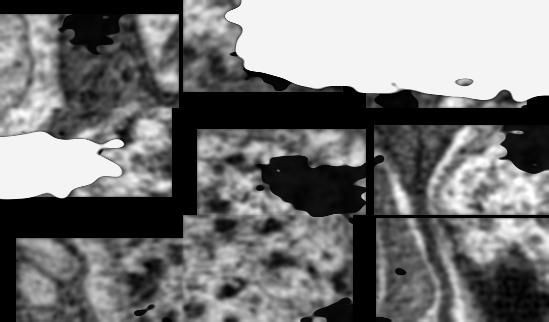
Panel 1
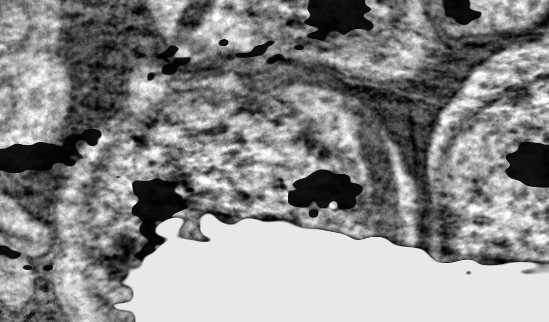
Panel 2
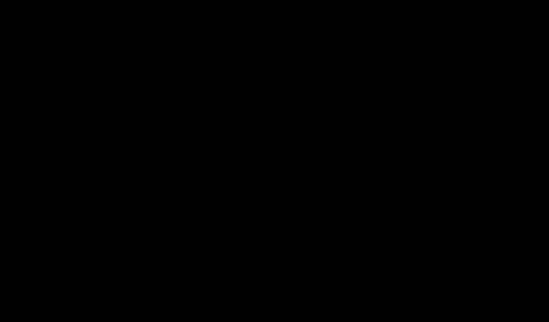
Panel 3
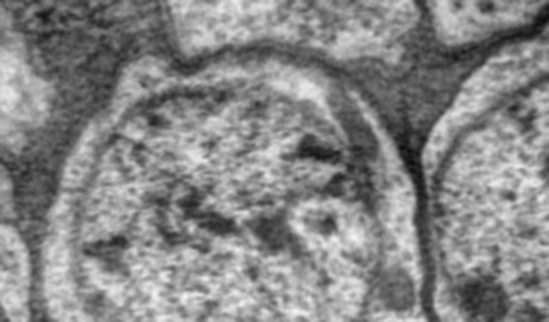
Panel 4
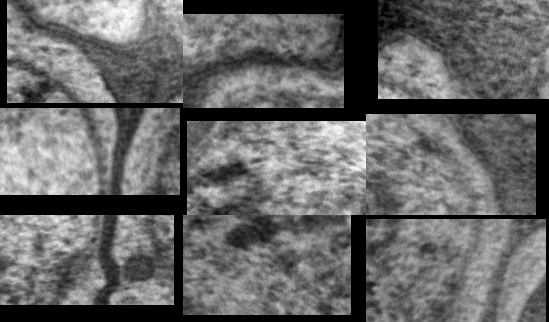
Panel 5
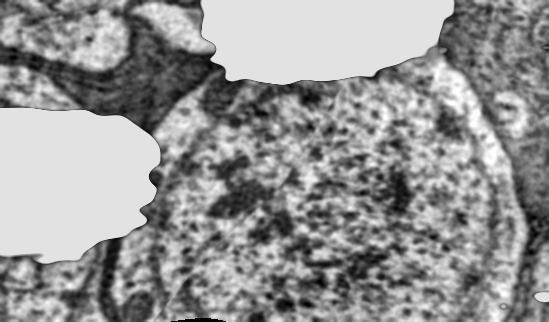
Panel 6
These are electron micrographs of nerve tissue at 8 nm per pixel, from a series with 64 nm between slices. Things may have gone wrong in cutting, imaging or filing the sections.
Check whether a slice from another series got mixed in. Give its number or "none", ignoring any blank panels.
none

